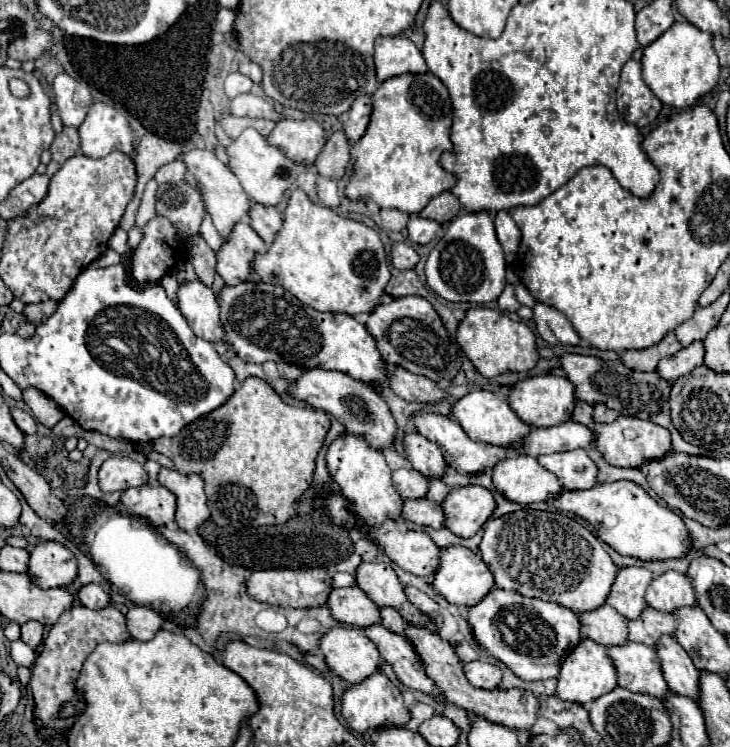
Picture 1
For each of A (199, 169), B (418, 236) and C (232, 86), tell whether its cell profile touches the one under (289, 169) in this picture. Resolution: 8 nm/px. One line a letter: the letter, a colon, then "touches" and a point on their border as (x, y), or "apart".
A: touches (240, 182)
B: apart
C: apart

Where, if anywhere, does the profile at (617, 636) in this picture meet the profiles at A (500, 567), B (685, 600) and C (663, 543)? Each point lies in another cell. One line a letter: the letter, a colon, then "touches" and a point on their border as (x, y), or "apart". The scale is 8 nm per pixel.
A: touches (591, 610)
B: apart
C: apart

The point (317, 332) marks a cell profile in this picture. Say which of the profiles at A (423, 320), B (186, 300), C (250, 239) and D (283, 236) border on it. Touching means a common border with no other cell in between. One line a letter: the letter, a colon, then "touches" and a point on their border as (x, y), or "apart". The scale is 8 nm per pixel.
A: touches (374, 342)
B: touches (219, 318)
C: touches (240, 282)
D: touches (303, 302)

